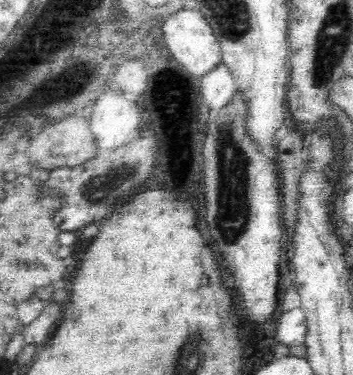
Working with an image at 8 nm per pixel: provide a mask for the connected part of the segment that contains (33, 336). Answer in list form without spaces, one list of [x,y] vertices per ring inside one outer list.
[[[51,298],[43,300],[43,310],[38,318],[22,330],[22,338],[24,338],[25,344],[44,344],[46,338],[50,338],[54,334],[60,314],[62,314],[60,302]]]

